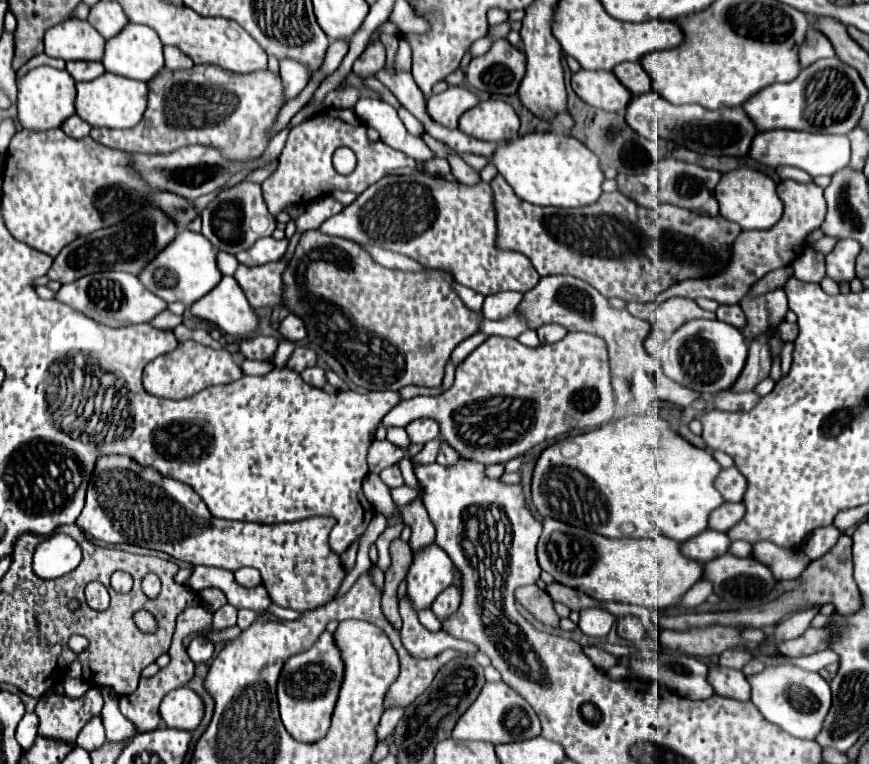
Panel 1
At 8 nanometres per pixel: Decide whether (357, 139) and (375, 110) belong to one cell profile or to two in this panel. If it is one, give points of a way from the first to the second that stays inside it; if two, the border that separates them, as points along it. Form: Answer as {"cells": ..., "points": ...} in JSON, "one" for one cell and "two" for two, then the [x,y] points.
{"cells":"two","points":[[353,109],[354,113],[356,113],[356,115],[358,116],[358,119],[360,119],[360,121],[363,121],[367,125],[367,128]]}

